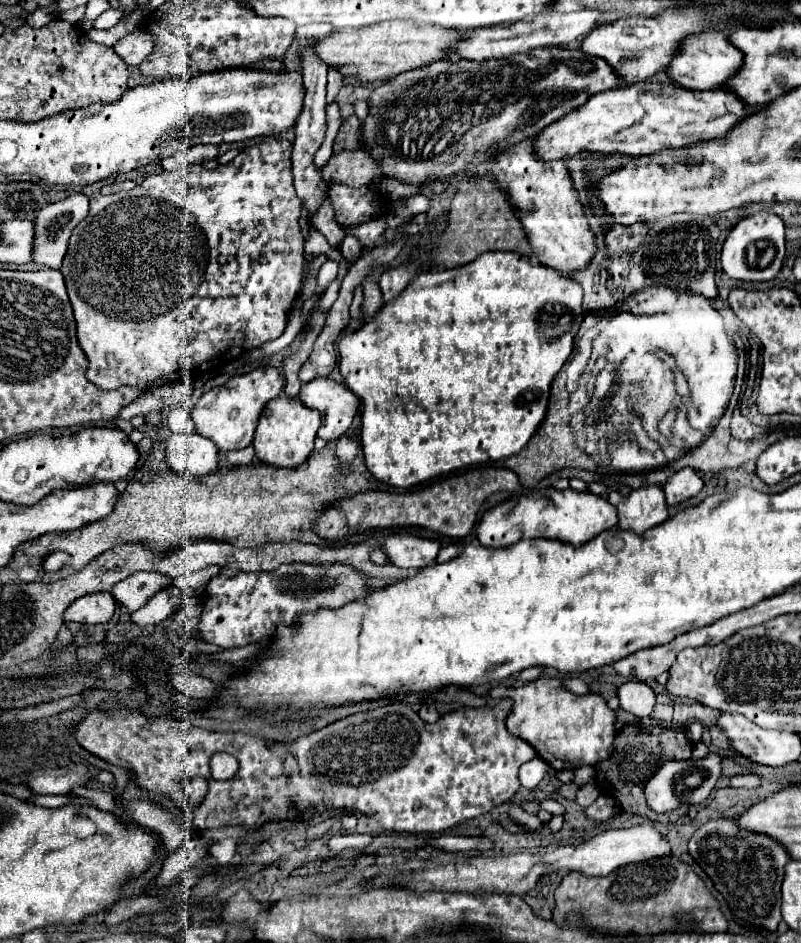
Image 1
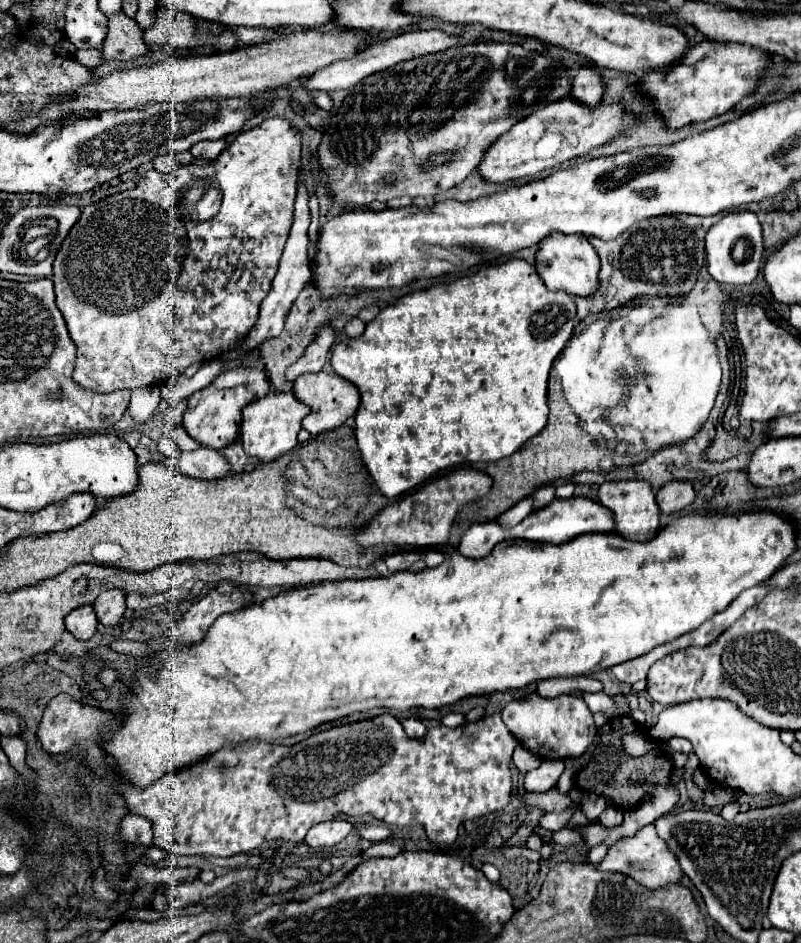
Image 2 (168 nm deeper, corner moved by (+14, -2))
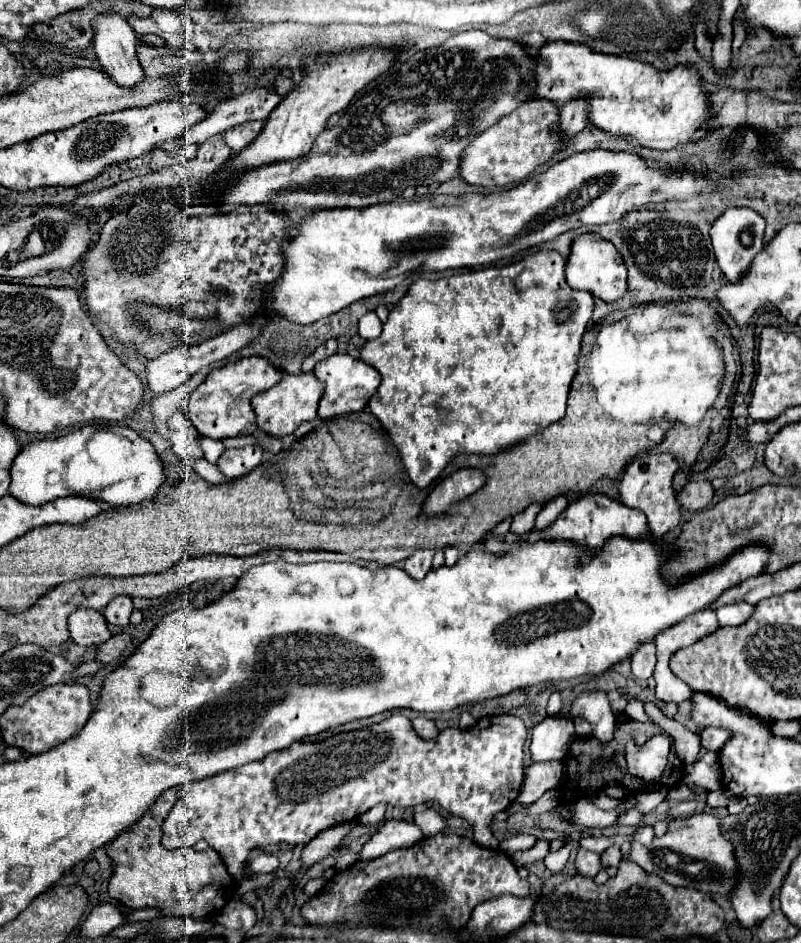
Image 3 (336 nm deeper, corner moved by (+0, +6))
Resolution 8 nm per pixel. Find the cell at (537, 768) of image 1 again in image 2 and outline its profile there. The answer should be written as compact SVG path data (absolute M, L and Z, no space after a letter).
M517 745L515 753L513 753L513 763L519 769L519 773L529 773L541 765L541 759L537 755L529 753L527 749L523 749L521 745Z

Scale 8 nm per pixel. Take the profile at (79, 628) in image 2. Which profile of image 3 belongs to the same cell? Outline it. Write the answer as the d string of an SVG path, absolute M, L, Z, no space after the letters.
M77 609L69 617L69 631L77 645L101 645L111 639L103 613L95 609Z

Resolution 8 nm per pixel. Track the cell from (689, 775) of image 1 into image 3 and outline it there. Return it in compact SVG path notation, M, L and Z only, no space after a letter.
M579 849L577 855L575 855L575 869L577 869L577 875L593 879L601 871L599 855L597 853L589 853L585 849Z

